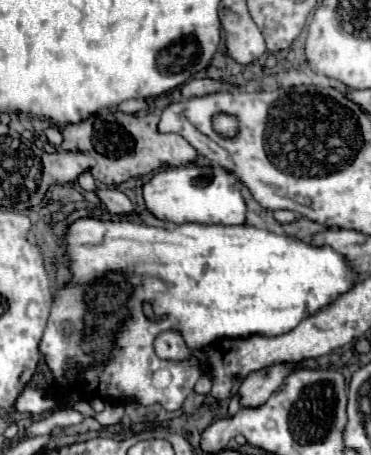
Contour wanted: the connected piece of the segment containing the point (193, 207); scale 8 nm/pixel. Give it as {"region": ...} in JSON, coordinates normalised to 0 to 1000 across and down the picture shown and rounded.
{"region":[[[491,363],[453,367],[420,380],[388,407],[388,442],[399,464],[474,495],[491,490],[544,490],[544,495],[652,495],[663,486],[663,442],[642,411],[642,389],[604,367],[571,363]]]}

